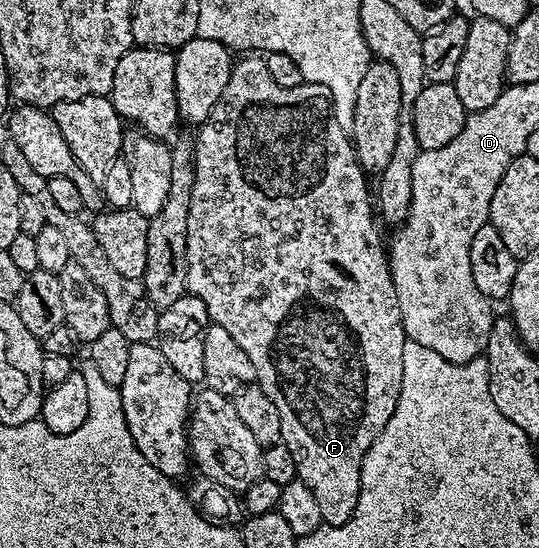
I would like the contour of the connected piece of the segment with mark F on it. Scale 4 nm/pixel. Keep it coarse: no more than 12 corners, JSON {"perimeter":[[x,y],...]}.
{"perimeter":[[234,61],[185,289],[348,523],[405,325],[327,88]]}

